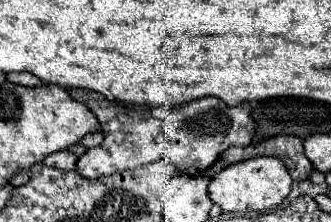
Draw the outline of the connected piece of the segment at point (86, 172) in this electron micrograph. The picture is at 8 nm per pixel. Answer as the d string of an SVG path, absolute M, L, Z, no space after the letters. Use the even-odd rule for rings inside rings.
M73 89L69 91L77 101L87 103L87 107L97 115L103 127L103 143L99 147L87 149L83 157L77 159L77 173L89 179L107 177L125 169L135 169L159 159L171 161L179 173L197 177L205 169L209 169L223 151L231 145L231 133L223 133L223 101L215 97L189 101L175 107L155 107L155 109L127 109L115 101L107 101L103 95ZM117 113L127 113L133 117L131 125L123 125L117 119ZM181 145L181 147L177 147Z

